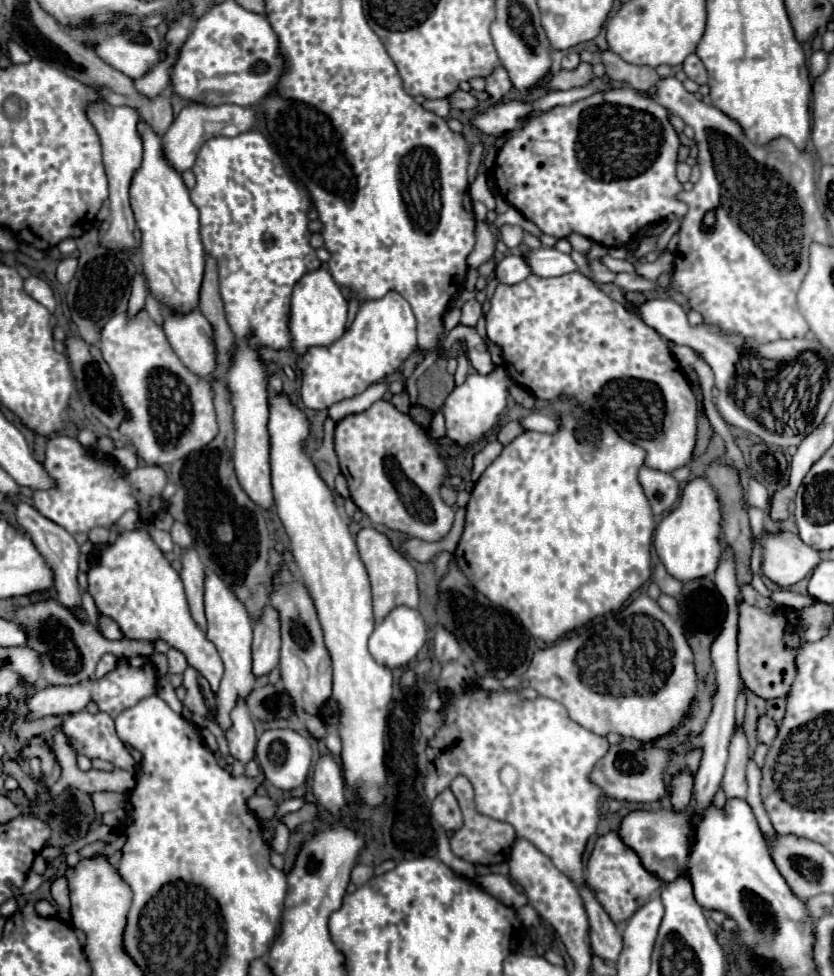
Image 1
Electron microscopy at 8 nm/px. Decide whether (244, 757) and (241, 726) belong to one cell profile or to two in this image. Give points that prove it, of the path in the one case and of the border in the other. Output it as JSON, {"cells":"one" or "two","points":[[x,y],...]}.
{"cells":"one","points":[[241,738]]}

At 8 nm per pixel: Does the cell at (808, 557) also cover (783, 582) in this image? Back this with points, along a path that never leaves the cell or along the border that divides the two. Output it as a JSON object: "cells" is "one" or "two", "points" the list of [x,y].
{"cells":"one","points":[[797,572]]}

